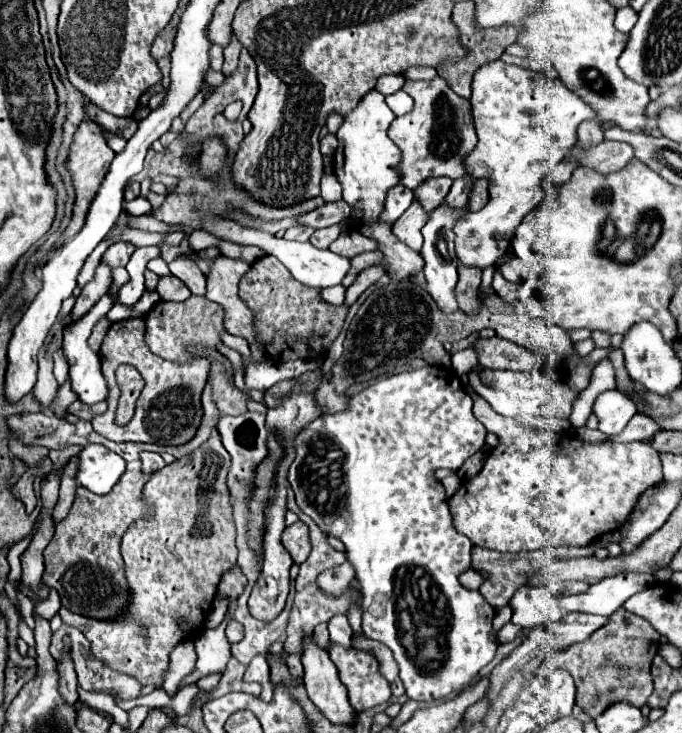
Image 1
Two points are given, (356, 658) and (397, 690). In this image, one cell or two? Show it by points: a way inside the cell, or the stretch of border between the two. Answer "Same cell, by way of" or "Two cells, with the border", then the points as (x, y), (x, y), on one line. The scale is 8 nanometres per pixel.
Two cells, with the border (351, 646), (363, 649), (364, 651), (369, 651), (371, 654), (373, 654), (373, 656), (375, 656), (379, 663), (380, 673), (388, 680), (392, 696)

